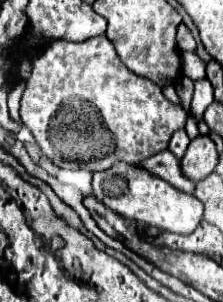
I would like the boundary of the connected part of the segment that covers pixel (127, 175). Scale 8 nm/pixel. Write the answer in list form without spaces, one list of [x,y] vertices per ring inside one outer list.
[[[116,163],[106,171],[94,171],[92,195],[122,217],[134,219],[148,227],[156,227],[160,231],[170,231],[180,235],[192,233],[202,221],[202,213],[204,213],[204,205],[194,195],[182,193],[164,179],[154,177],[148,171],[142,171],[140,167],[128,163]]]

